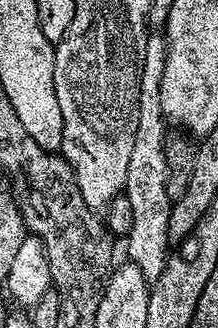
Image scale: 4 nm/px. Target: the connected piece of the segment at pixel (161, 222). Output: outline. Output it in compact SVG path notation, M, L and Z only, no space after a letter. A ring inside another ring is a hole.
M149 33L140 77L138 132L134 132L134 149L130 155L130 168L126 168L126 184L123 191L130 200L130 209L134 211L134 222L130 224L130 232L126 239L126 245L128 245L126 256L139 268L142 276L147 278L149 283L156 282L158 276L162 276L162 268L166 268L166 260L170 253L168 228L173 202L170 196L166 196L168 183L168 165L164 151L166 119L160 103L160 84L167 47L168 41L164 39L163 33Z

